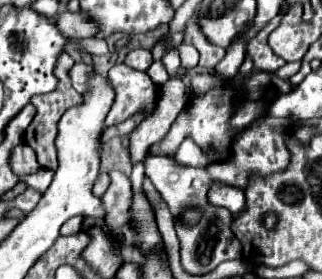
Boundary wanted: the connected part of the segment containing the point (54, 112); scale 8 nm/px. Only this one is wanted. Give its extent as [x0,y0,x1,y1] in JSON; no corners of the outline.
[25,52,81,170]

